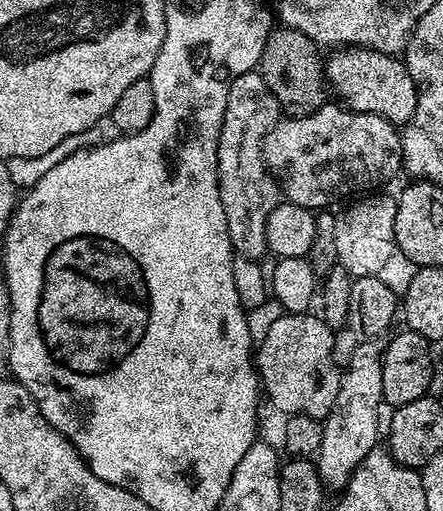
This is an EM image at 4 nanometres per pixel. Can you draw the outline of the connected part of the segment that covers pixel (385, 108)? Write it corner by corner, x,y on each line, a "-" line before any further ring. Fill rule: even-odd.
363,46
334,48
329,51
329,54
324,62
326,80
333,97
335,94
338,97
335,99
345,106
347,110
384,116
393,126
399,128
412,120
412,116
416,112
416,104
418,103
418,89
412,80
412,76
407,72
406,63
401,57
369,50

